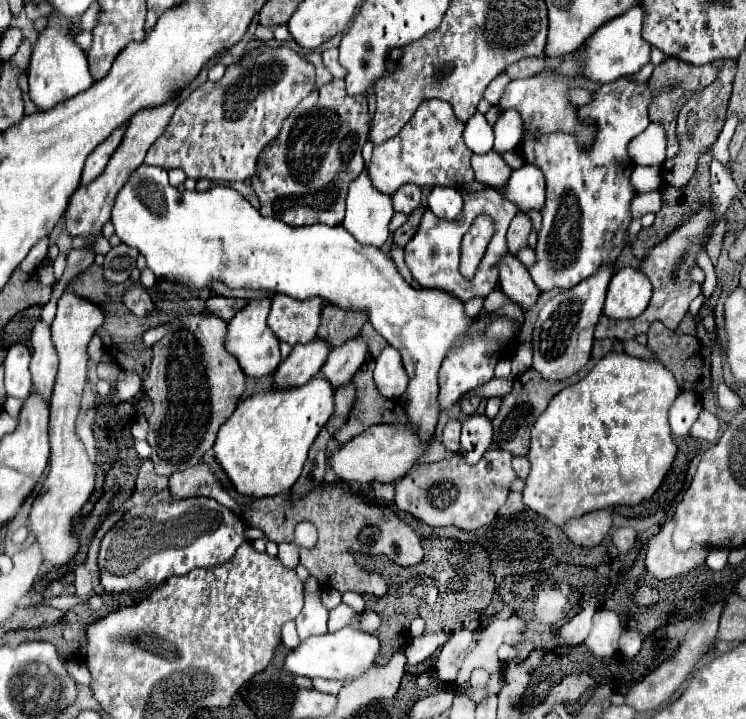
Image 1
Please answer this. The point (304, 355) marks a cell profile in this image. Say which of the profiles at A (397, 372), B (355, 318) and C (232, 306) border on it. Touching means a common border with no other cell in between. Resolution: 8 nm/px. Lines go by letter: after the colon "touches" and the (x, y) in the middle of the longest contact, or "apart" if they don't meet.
A: apart
B: touches (325, 339)
C: apart

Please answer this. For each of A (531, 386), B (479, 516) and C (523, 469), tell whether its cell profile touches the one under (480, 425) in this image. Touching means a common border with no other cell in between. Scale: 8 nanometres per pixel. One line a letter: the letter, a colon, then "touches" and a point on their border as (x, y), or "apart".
A: touches (492, 429)
B: touches (468, 462)
C: apart

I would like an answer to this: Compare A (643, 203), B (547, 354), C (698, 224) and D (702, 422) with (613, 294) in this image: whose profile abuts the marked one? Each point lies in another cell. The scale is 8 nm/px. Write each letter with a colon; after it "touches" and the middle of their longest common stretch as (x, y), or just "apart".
A: apart
B: touches (605, 292)
C: touches (647, 303)
D: apart

